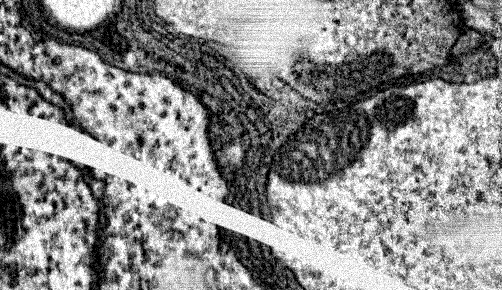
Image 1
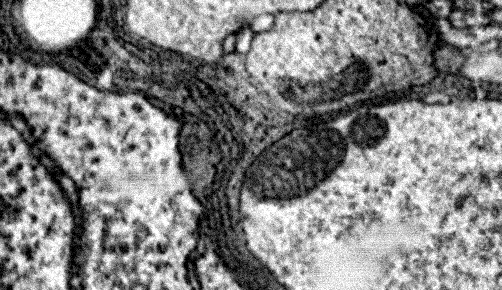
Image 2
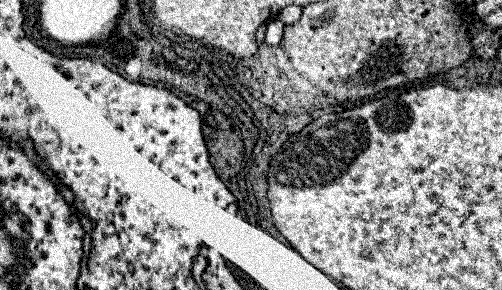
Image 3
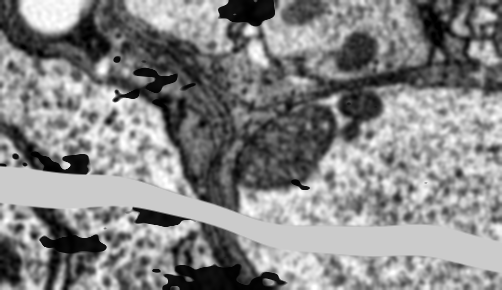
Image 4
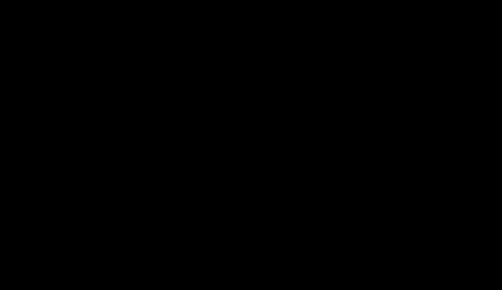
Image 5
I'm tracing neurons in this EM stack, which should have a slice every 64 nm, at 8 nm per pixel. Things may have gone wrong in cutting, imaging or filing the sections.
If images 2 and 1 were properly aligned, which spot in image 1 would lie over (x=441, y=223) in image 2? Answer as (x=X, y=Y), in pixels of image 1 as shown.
(x=461, y=209)

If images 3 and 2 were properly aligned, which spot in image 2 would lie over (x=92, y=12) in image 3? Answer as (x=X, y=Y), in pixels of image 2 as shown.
(x=65, y=19)

